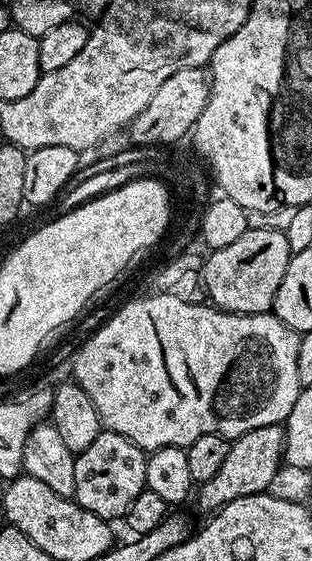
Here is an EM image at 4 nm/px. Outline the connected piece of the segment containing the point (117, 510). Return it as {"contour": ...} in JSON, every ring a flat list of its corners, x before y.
{"contour":[[103,430,84,451,74,457,76,486,73,500,84,510,96,514,101,520,121,521,128,506,146,488,147,453,136,442,124,438,124,434]]}

